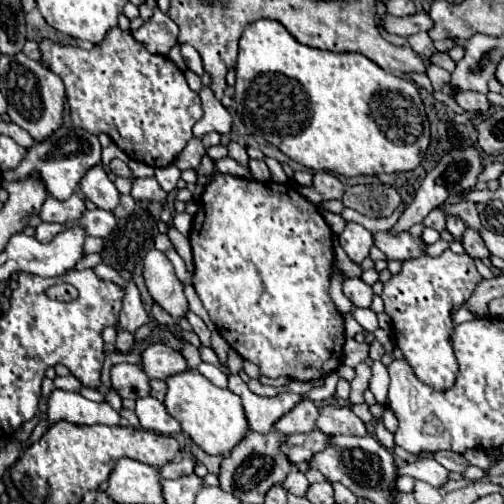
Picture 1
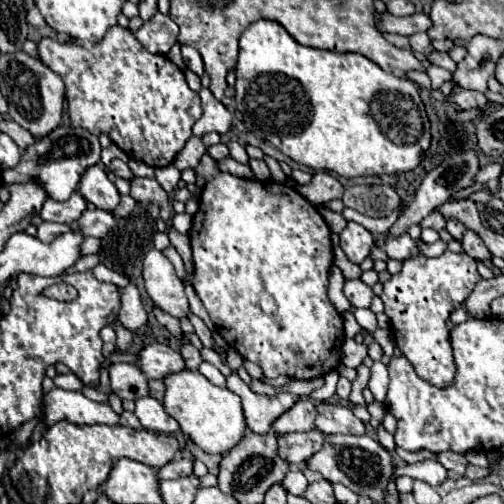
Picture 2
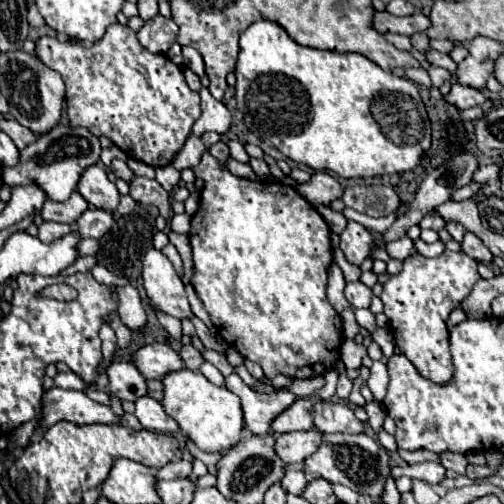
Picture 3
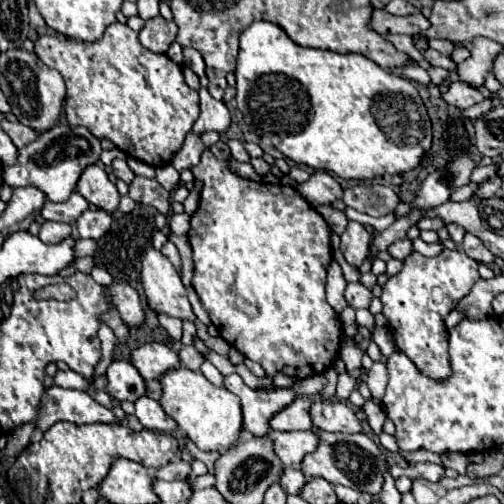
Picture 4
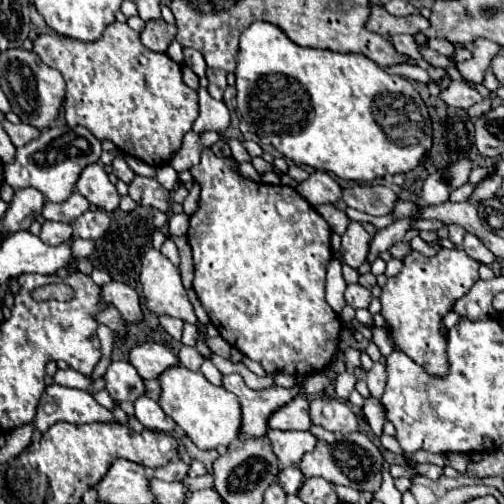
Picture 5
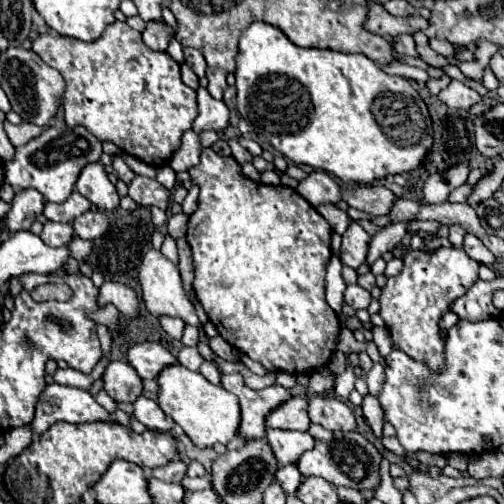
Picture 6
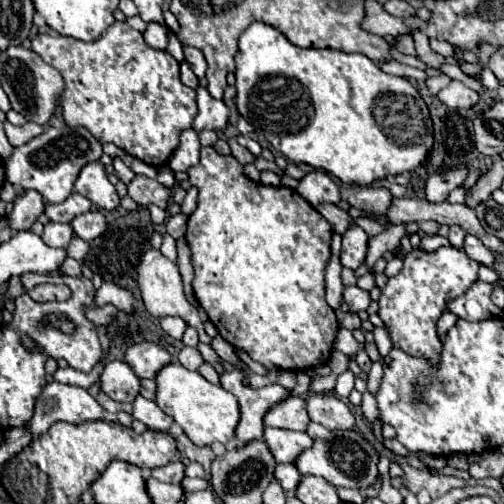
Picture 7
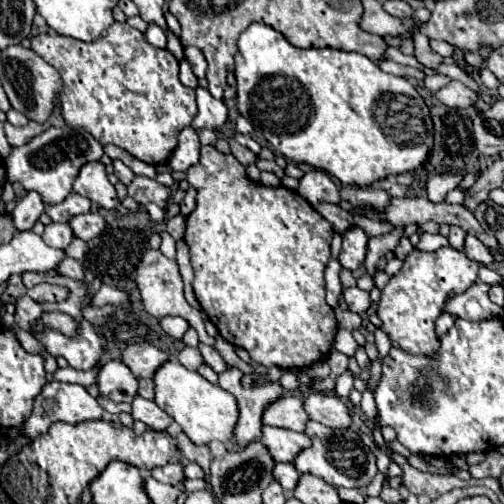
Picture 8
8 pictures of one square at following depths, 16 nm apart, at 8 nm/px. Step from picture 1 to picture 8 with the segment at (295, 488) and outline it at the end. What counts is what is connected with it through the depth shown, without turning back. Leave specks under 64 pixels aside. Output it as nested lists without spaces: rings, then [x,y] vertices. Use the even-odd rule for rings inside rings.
[[[276,464],[276,468],[274,468],[274,478],[282,484],[282,488],[284,490],[294,490],[296,488],[296,484],[298,484],[298,480],[300,480],[300,474],[298,474],[298,470],[294,468],[294,464]]]

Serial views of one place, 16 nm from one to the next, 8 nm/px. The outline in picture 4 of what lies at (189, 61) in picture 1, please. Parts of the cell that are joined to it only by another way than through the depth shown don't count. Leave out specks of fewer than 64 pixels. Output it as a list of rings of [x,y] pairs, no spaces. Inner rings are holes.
[[[182,48],[182,54],[184,54],[184,66],[188,66],[190,70],[194,70],[198,76],[204,76],[204,60],[200,56],[198,50],[194,48]]]

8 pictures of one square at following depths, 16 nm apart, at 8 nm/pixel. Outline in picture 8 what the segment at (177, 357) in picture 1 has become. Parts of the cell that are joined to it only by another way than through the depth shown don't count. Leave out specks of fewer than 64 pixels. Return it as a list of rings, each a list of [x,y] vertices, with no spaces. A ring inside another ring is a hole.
[[[150,342],[130,344],[122,354],[122,362],[128,364],[128,368],[132,368],[134,376],[138,378],[152,378],[156,370],[168,360],[170,360],[168,352],[160,350]]]

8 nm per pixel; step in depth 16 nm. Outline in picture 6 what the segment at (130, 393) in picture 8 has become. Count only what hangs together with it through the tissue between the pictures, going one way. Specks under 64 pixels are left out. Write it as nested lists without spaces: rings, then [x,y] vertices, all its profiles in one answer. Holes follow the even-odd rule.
[[[110,362],[102,380],[104,390],[116,402],[134,402],[142,394],[142,378],[128,362]]]

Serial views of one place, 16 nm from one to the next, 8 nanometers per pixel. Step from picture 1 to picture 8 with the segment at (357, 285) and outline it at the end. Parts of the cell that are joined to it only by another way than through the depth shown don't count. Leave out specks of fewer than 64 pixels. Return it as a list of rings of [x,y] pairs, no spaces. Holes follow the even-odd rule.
[[[352,286],[352,288],[346,288],[346,290],[344,290],[344,302],[348,304],[350,312],[360,314],[360,312],[366,312],[366,310],[368,310],[368,306],[370,306],[370,296],[368,296],[368,292],[360,290],[358,286]]]

